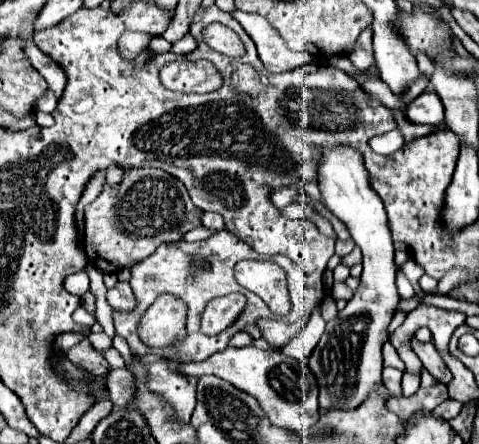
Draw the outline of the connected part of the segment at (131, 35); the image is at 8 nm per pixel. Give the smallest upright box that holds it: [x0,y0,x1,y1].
[118,31,152,60]

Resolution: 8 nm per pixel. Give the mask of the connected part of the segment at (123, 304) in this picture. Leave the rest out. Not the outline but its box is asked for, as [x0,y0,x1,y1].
[107,282,137,312]

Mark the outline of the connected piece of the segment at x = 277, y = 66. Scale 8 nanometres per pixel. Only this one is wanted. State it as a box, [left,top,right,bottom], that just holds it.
[233,10,313,72]

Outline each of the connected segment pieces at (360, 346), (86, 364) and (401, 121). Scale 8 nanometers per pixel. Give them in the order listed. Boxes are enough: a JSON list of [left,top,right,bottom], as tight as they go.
[[311,148,399,410],[69,338,109,376],[395,112,431,142]]

